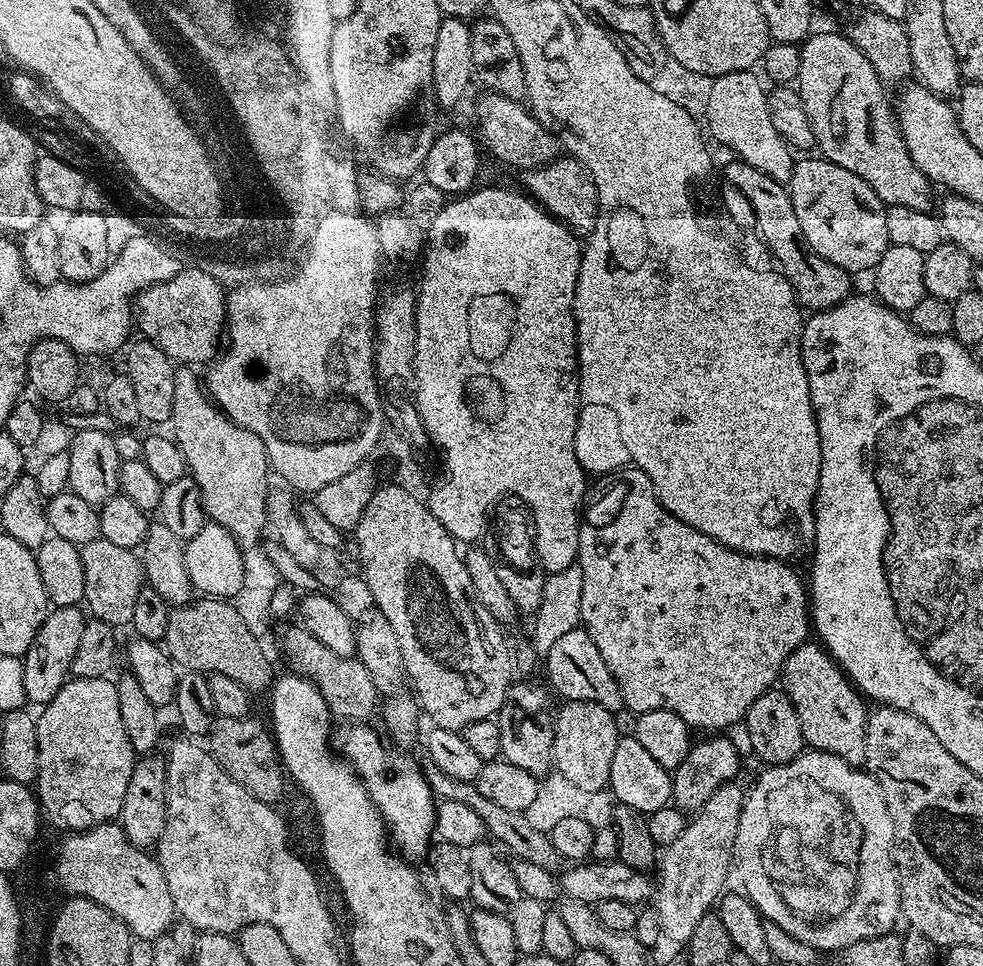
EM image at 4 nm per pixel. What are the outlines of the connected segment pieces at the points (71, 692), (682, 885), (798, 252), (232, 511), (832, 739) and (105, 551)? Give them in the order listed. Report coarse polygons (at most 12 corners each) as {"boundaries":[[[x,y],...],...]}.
{"boundaries":[[[111,679],[36,716],[43,815],[115,821],[138,756]],[[729,782],[661,855],[666,940],[691,941],[727,887],[746,795]],[[737,159],[775,267],[809,313],[848,299],[853,277],[806,242],[787,187]],[[174,382],[170,429],[204,515],[249,550],[266,532],[266,446]],[[819,643],[784,663],[804,743],[864,764],[865,701]],[[103,538],[80,548],[84,604],[95,619],[131,625],[141,557]]]}

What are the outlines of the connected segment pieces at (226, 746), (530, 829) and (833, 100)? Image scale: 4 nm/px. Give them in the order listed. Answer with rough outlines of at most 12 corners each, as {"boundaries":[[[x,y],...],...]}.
{"boundaries":[[[217,716],[206,747],[258,802],[279,805],[286,769],[267,727]],[[426,768],[432,795],[465,803],[515,859],[552,873],[565,867],[549,833],[503,809],[475,783]],[[847,35],[799,45],[823,159],[932,212],[886,84]]]}

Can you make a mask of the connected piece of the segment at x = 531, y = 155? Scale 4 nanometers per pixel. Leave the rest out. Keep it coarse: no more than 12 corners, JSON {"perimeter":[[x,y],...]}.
{"perimeter":[[521,101],[476,104],[479,139],[502,163],[543,168],[560,141]]}

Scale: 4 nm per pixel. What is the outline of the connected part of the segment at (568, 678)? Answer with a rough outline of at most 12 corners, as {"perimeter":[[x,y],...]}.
{"perimeter":[[582,626],[546,655],[565,701],[625,711],[622,690]]}

